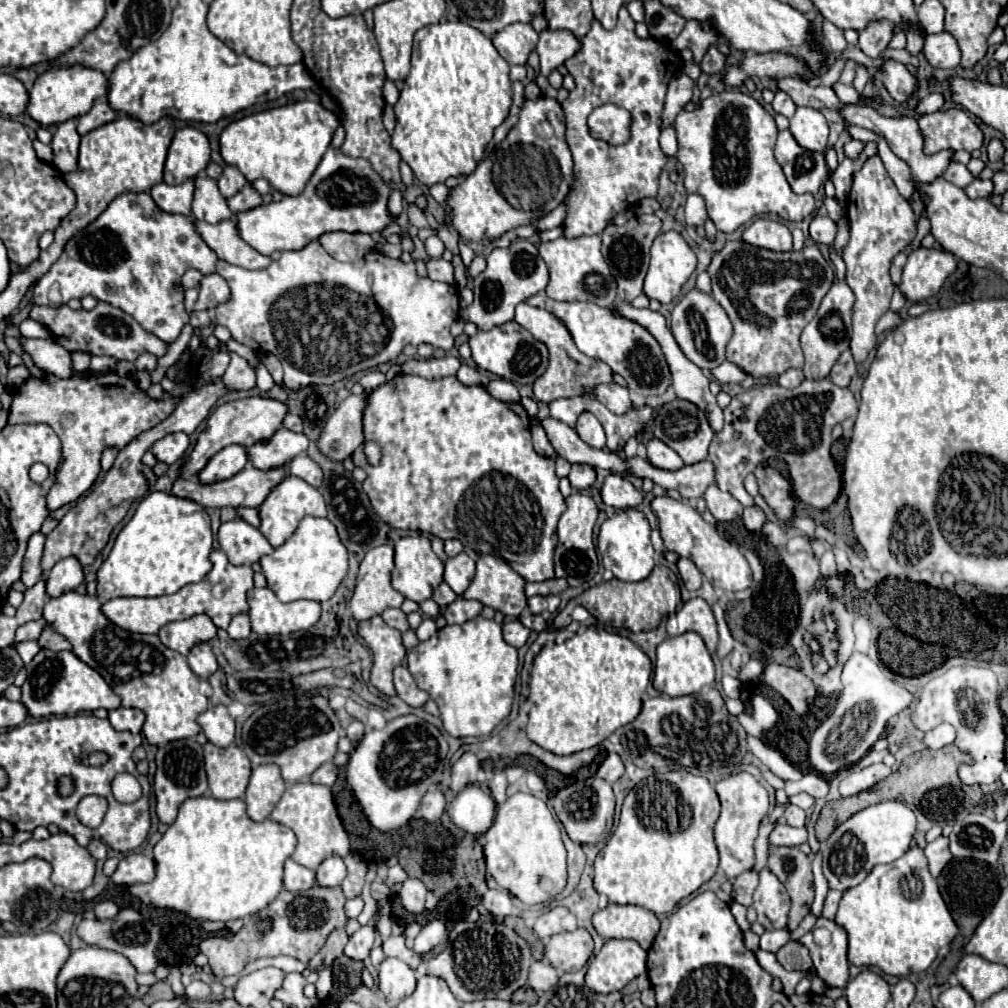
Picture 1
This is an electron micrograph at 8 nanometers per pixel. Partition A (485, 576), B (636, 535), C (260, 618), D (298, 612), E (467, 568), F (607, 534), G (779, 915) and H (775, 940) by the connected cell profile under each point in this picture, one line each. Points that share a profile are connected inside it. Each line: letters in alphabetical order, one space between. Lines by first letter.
A
B F
C D
E
G
H

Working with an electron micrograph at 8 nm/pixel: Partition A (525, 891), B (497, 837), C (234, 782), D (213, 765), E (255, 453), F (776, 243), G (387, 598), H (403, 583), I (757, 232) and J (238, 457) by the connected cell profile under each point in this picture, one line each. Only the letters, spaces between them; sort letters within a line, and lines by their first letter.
A B
C D
E
F I
G
H
J

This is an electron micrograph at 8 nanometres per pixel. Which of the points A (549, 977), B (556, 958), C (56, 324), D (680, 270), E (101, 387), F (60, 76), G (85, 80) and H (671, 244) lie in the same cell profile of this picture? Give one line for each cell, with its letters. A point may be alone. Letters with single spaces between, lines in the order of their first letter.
A
B
C
D H
E
F G

